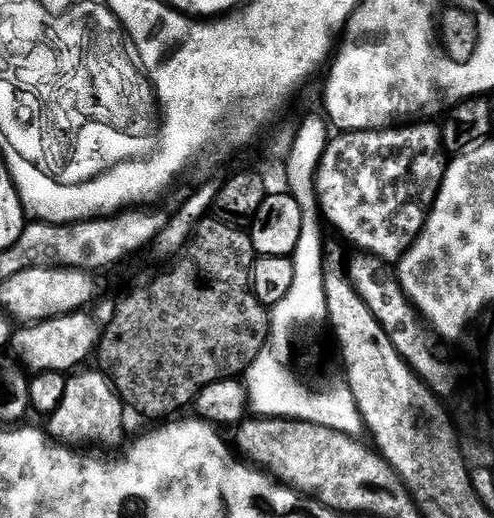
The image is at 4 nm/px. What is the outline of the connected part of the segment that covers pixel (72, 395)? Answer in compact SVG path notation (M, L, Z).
M84 371L73 372L67 378L65 394L62 395L60 404L47 418L47 432L62 443L77 443L76 441L109 442L108 433L116 433L116 429L125 432L124 413L126 414L126 406L103 372L80 372Z

